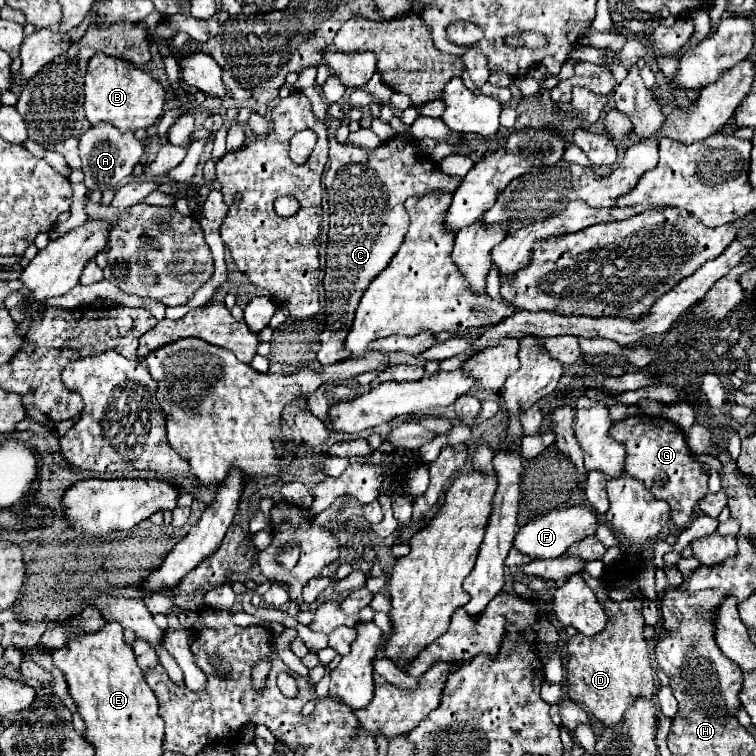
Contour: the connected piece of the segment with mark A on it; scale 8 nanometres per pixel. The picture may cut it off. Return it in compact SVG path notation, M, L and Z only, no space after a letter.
M100 122L92 128L88 128L80 136L80 158L82 158L82 172L84 172L84 184L88 190L110 190L122 184L126 180L134 166L140 162L140 156L144 152L144 146L134 138L132 132L120 132L116 126Z

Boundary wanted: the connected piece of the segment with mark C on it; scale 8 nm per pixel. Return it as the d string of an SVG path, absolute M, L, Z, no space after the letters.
M394 136L380 144L376 150L362 150L352 144L340 144L336 138L330 138L330 160L324 176L330 204L330 234L328 234L328 254L326 254L326 276L324 276L324 292L326 292L326 326L320 334L320 364L334 364L352 356L344 348L344 336L348 336L354 312L358 302L370 282L388 266L392 256L398 252L402 238L408 230L408 212L404 208L404 200L410 196L426 196L436 190L454 192L460 184L458 176L444 174L432 158L422 154L414 138Z

